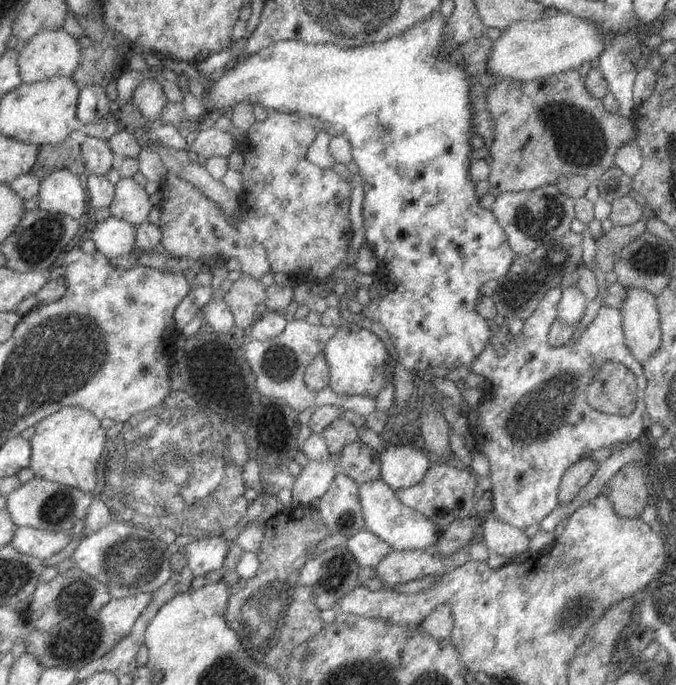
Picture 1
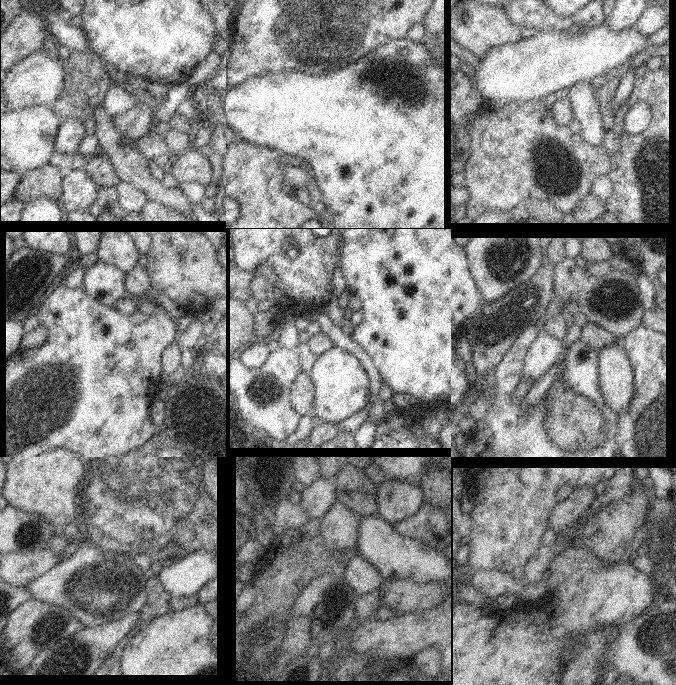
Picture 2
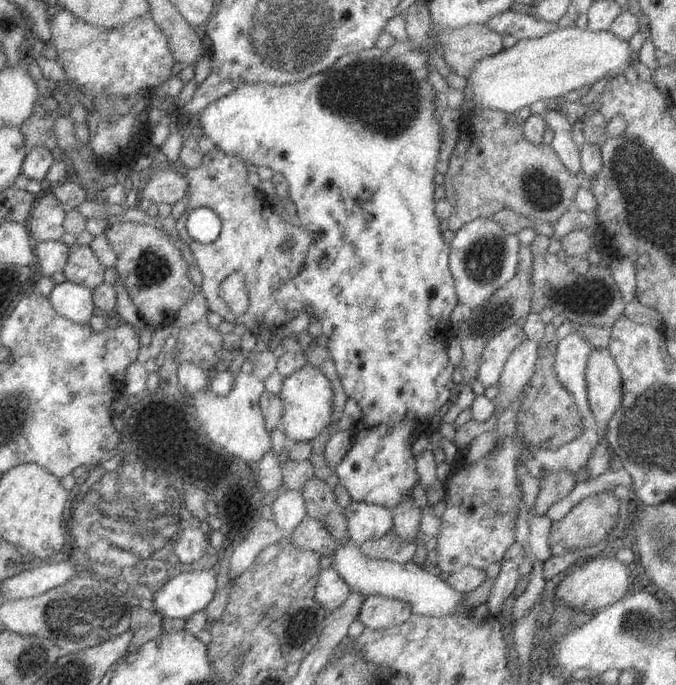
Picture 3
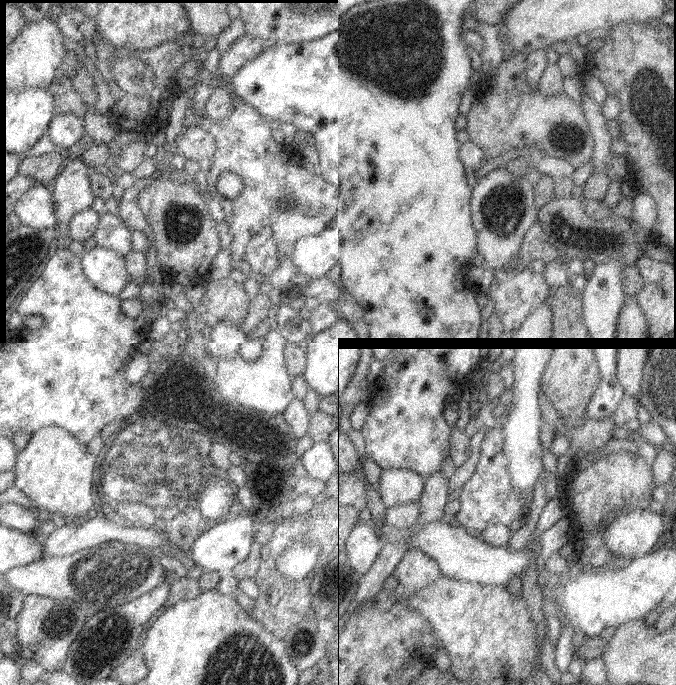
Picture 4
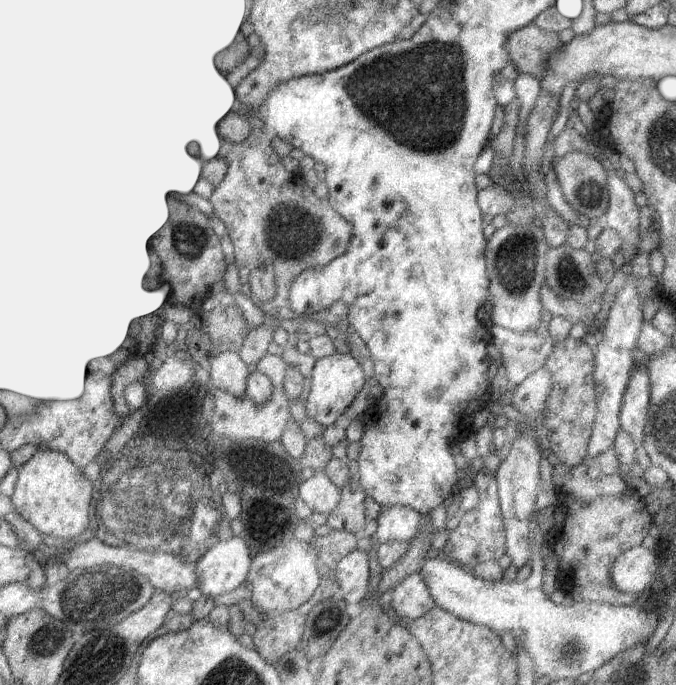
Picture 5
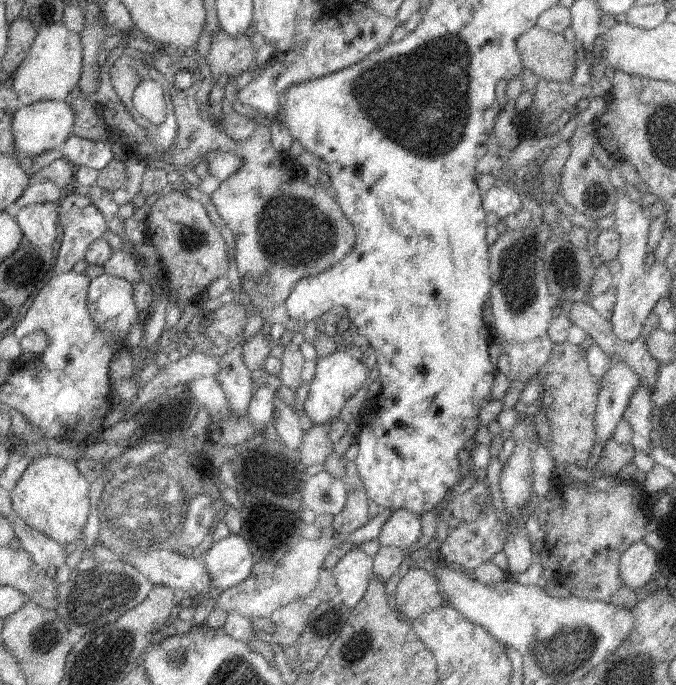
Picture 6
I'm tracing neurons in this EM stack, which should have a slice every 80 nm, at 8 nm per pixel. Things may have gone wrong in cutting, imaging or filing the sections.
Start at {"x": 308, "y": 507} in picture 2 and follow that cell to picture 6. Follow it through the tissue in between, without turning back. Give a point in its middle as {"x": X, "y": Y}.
{"x": 324, "y": 494}

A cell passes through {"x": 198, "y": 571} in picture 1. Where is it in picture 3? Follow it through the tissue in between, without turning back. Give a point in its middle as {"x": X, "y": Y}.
{"x": 182, "y": 597}

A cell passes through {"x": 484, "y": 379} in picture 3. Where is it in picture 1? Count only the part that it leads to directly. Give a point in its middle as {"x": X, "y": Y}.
{"x": 533, "y": 421}

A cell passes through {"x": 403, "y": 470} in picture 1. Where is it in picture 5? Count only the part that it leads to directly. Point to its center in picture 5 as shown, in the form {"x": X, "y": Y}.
{"x": 398, "y": 523}

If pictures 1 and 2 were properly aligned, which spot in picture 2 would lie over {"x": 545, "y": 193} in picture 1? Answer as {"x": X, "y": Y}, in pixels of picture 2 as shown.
{"x": 516, "y": 216}

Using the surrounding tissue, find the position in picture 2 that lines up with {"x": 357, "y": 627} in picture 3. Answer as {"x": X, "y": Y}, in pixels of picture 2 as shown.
{"x": 389, "y": 612}

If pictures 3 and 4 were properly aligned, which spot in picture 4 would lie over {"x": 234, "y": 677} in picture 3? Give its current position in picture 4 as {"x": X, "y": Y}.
{"x": 266, "y": 633}

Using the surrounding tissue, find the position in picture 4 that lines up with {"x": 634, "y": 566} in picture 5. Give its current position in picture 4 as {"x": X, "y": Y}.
{"x": 641, "y": 524}

